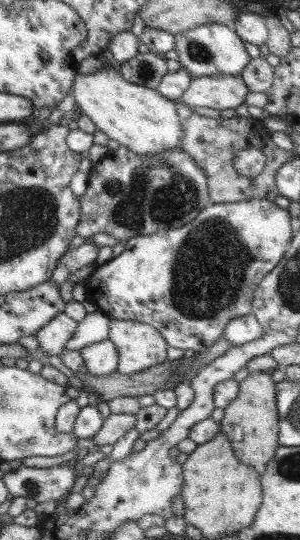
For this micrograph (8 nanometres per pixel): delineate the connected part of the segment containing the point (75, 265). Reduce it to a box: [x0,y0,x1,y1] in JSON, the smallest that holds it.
[50,242,99,287]

